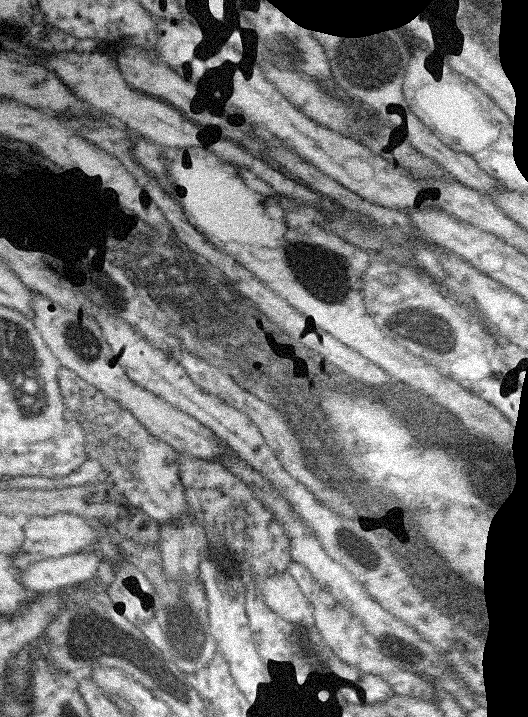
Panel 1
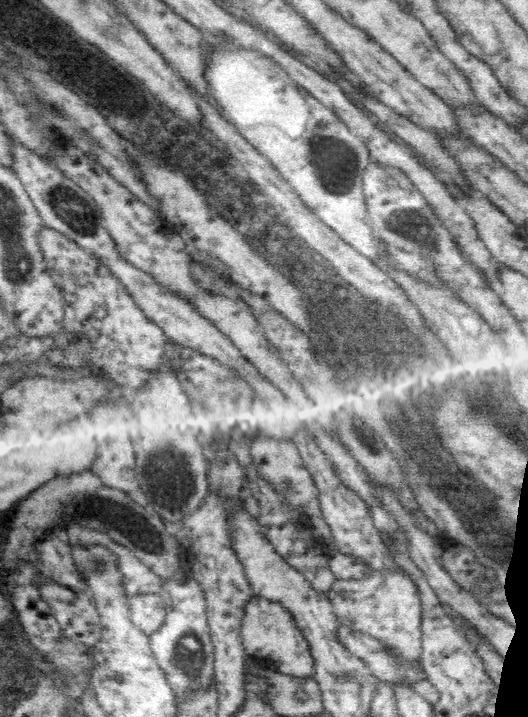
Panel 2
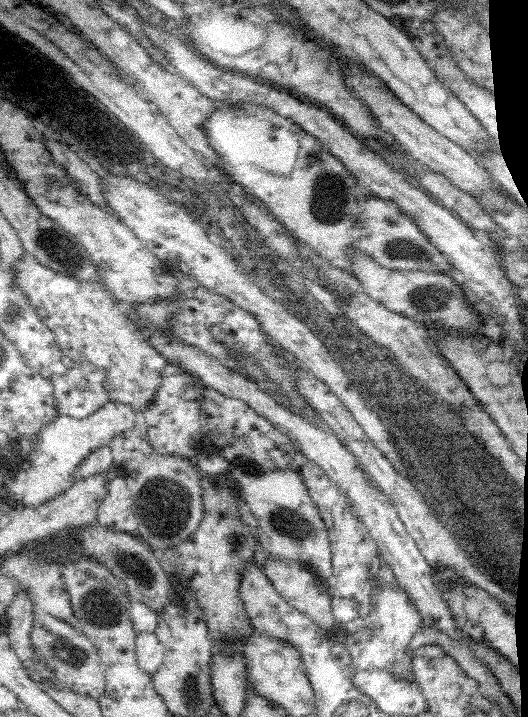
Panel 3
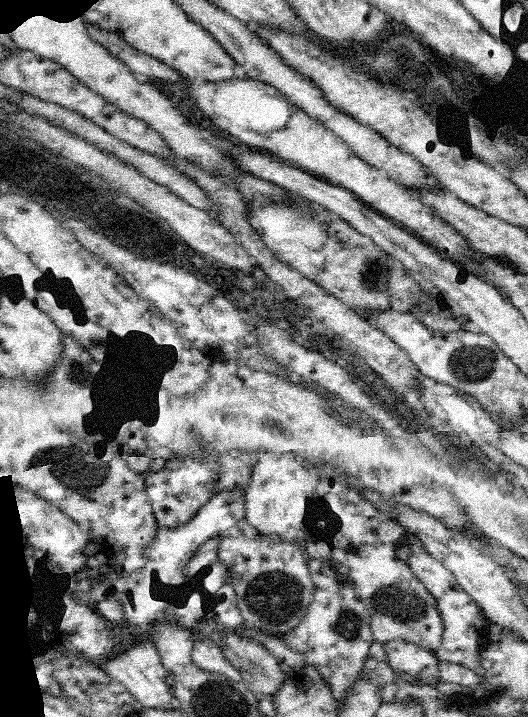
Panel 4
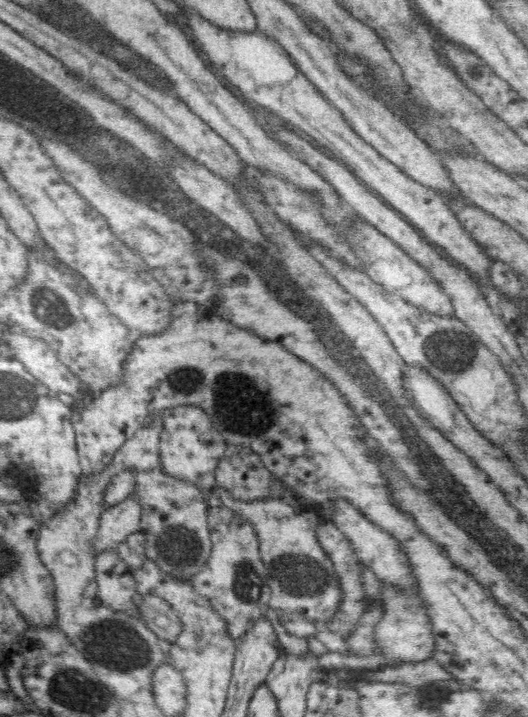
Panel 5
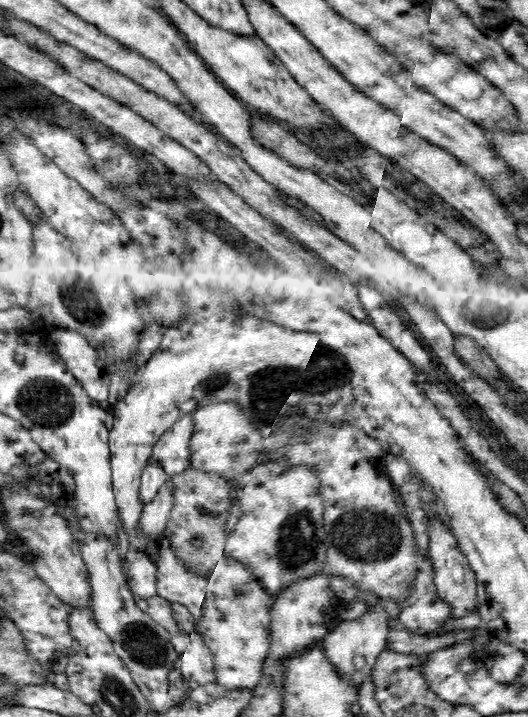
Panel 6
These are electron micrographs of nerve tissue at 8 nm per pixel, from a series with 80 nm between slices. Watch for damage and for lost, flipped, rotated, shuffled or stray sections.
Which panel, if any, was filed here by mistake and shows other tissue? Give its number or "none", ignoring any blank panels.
none

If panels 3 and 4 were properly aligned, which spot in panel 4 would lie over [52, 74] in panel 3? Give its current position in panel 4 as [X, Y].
[70, 175]

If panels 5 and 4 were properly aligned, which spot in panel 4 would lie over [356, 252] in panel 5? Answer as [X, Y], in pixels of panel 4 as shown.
[365, 279]

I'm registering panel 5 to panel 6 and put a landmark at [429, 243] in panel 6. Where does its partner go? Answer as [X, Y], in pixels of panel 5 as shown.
[409, 278]

